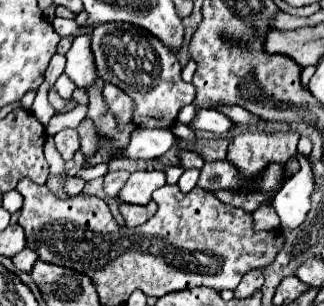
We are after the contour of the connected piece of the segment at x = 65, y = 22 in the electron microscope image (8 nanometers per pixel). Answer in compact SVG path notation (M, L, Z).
M55 17L52 22L54 30L61 36L77 37L83 34L91 34L94 27L81 27L77 24L76 20L64 19Z

